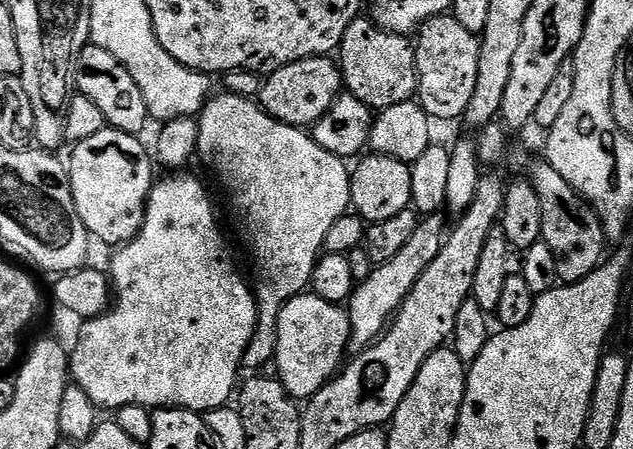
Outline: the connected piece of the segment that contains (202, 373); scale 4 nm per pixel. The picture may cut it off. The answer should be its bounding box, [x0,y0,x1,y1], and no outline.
[71,173,257,413]

